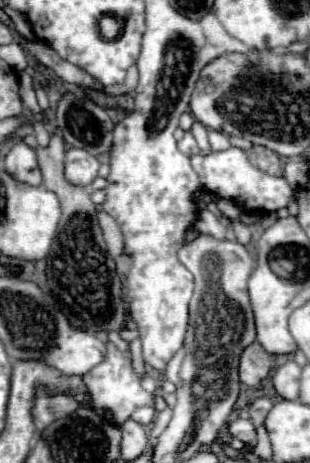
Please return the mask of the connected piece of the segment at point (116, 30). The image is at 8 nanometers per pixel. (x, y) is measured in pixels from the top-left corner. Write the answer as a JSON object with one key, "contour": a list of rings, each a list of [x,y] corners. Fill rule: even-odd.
{"contour":[[[104,16],[100,20],[100,32],[102,32],[104,38],[112,40],[112,38],[116,38],[120,34],[120,22],[116,18],[112,18],[112,16]]]}

